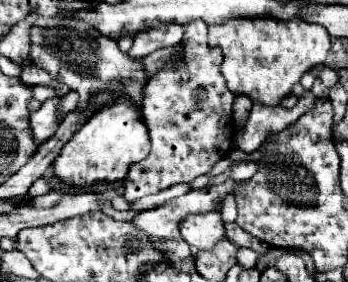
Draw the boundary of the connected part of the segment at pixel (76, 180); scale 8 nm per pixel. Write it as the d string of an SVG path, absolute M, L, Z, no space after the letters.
M120 96L116 102L106 104L100 108L100 112L94 112L82 128L72 136L72 140L62 148L60 156L54 162L54 174L78 188L90 188L94 184L104 182L116 182L124 180L128 174L128 168L140 160L144 160L150 152L150 140L146 126L140 118L140 110L132 100Z

